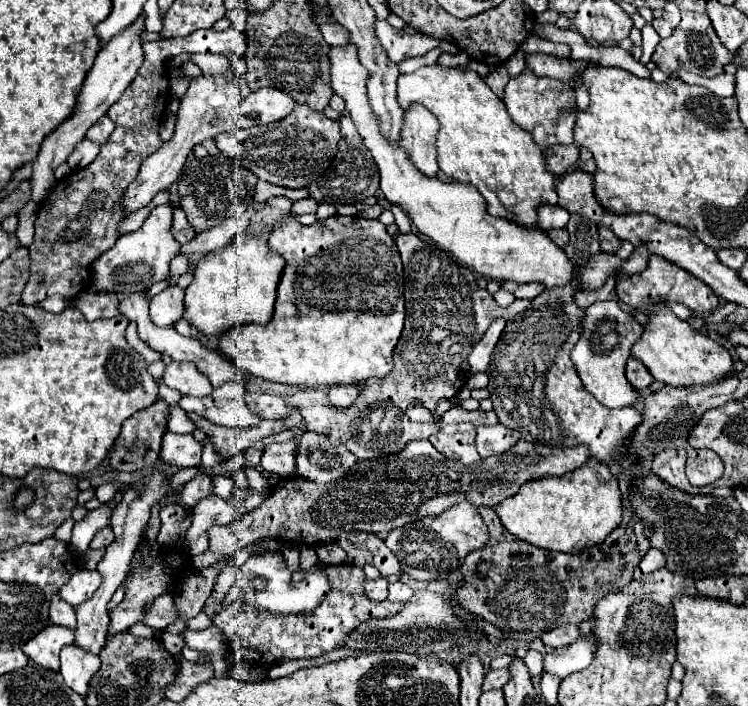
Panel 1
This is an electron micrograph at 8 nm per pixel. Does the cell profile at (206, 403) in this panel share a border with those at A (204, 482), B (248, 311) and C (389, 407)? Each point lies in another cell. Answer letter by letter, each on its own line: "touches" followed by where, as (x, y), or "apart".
A: apart
B: apart
C: touches (252, 412)

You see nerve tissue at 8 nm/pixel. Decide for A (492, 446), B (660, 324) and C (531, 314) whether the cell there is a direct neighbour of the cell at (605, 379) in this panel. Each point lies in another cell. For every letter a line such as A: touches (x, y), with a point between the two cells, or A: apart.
A: apart
B: touches (637, 341)
C: touches (579, 375)

